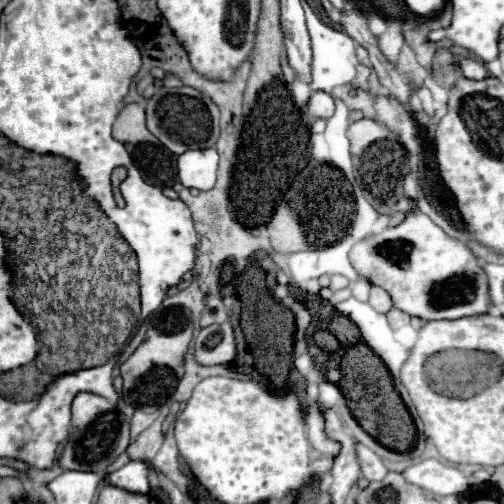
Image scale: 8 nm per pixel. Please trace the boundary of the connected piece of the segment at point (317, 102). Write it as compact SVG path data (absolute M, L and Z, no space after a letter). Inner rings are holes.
M313 92L307 110L317 118L329 118L333 112L333 100L325 92Z

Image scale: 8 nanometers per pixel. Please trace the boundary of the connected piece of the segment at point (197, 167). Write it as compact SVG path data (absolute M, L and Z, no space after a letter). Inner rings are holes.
M215 148L183 152L177 160L179 182L185 188L211 190L215 186L217 162L219 162L219 154Z

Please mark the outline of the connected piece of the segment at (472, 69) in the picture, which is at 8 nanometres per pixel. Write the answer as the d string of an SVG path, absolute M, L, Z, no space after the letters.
M463 58L463 60L459 60L457 64L459 64L459 68L461 68L463 76L467 76L467 78L473 78L473 80L483 80L485 76L489 76L487 68L485 68L481 62L473 60L473 58Z

